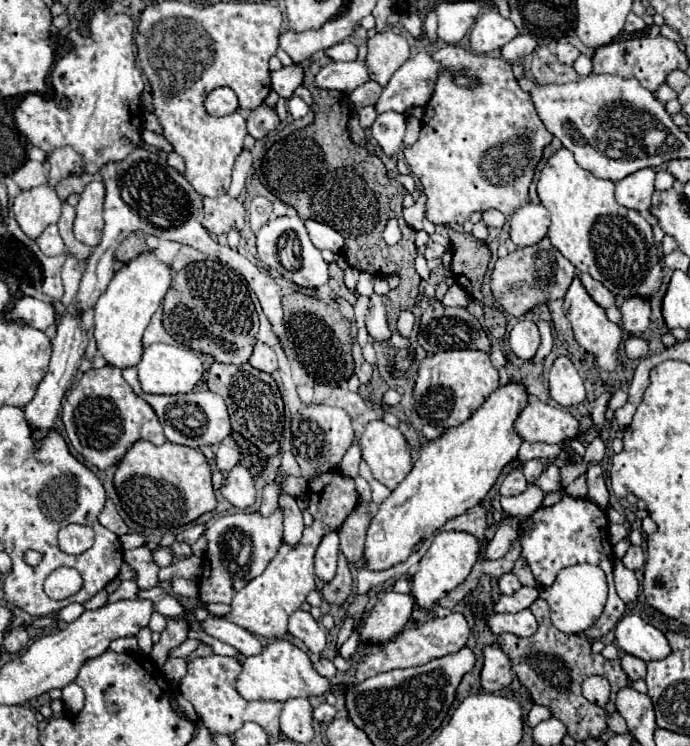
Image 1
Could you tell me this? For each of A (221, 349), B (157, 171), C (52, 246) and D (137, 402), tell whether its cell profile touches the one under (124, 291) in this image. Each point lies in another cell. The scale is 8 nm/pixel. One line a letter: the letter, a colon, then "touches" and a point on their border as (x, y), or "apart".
A: touches (168, 289)
B: touches (103, 291)
C: apart
D: touches (115, 366)

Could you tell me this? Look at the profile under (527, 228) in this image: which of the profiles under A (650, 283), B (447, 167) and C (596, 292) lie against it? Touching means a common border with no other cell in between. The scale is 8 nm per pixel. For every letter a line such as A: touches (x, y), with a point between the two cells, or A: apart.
A: touches (549, 217)
B: touches (516, 209)
C: apart

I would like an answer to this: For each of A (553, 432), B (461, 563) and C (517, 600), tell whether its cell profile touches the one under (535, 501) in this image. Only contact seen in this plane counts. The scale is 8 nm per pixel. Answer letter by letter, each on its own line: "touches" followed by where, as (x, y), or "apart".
A: apart
B: apart
C: apart

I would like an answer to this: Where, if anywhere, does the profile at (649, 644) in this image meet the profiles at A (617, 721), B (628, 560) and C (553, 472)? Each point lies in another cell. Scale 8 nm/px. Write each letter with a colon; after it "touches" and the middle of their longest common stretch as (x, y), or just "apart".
A: apart
B: apart
C: touches (619, 619)

